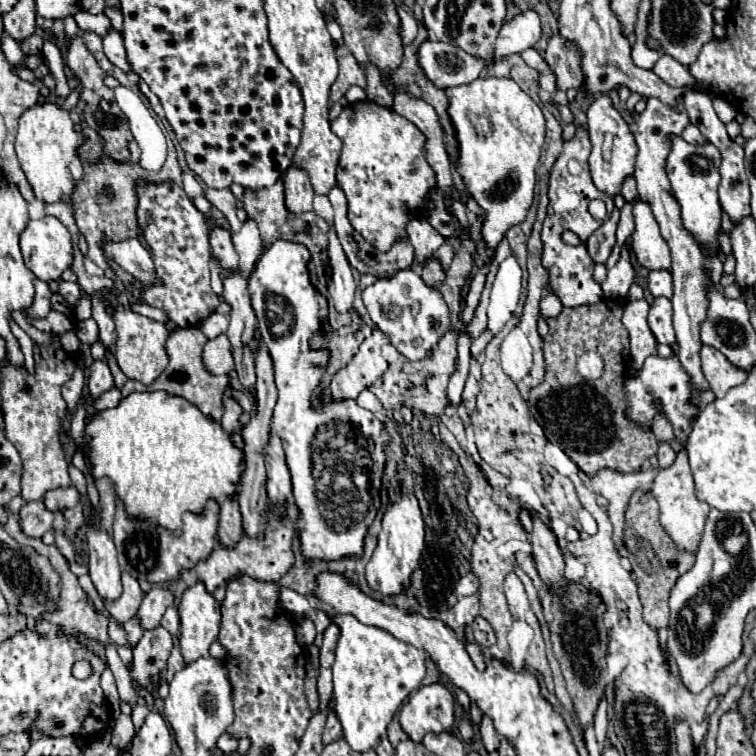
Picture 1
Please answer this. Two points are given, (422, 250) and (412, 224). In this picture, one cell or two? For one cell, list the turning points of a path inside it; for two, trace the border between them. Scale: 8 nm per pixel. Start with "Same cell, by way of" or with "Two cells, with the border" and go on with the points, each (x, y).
Same cell, by way of (423, 235)

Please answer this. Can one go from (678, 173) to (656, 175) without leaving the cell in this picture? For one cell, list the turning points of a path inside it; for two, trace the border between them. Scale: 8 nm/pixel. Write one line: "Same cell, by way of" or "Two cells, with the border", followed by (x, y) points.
Two cells, with the border (681, 136), (671, 137), (672, 147), (666, 164), (671, 189), (675, 199), (679, 201), (681, 213)

